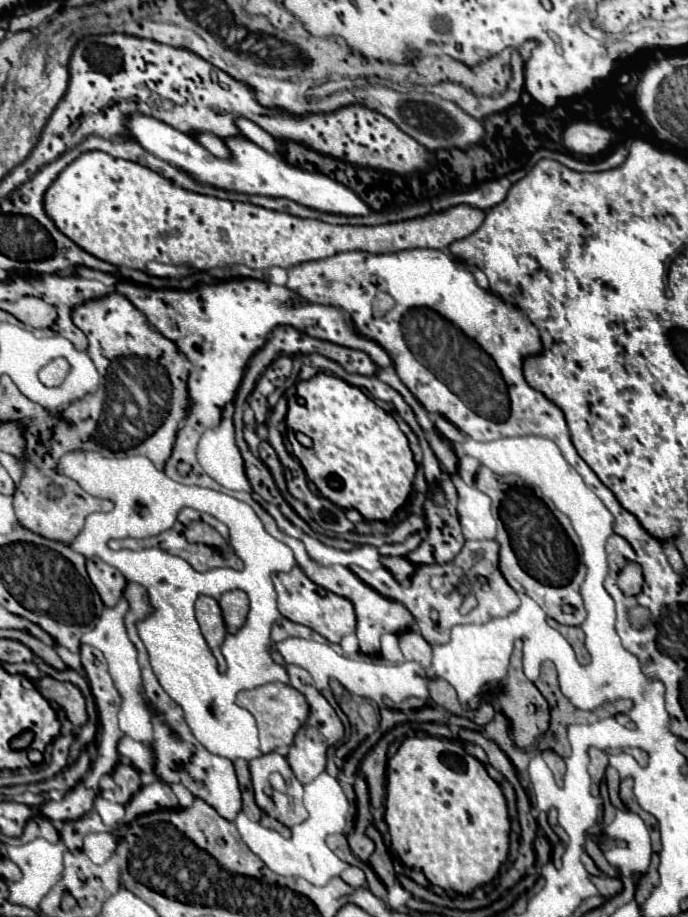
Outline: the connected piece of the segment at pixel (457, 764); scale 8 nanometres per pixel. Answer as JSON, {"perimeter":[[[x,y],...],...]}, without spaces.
{"perimeter":[[[413,736],[407,737],[405,742],[399,746],[397,754],[389,760],[389,772],[387,772],[387,800],[385,800],[384,820],[387,822],[389,836],[391,836],[391,850],[397,854],[399,860],[413,870],[419,870],[425,874],[425,878],[443,888],[443,890],[453,890],[459,894],[471,894],[477,888],[489,884],[493,880],[493,876],[499,872],[499,868],[503,866],[503,862],[507,860],[507,852],[509,852],[509,816],[507,816],[507,802],[505,796],[499,788],[499,784],[487,774],[485,766],[471,754],[465,752],[465,748],[457,742],[451,742],[447,738],[435,738],[435,736]]]}

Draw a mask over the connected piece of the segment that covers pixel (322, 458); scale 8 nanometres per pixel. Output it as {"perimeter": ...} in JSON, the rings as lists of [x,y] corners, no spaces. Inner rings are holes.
{"perimeter":[[[323,372],[315,374],[311,380],[299,382],[295,396],[289,400],[287,410],[287,438],[293,446],[293,454],[305,468],[309,480],[317,490],[341,508],[355,508],[365,520],[391,520],[393,514],[409,500],[411,484],[415,476],[415,460],[409,442],[395,418],[377,406],[369,396],[365,396],[357,386],[343,382],[337,376],[327,376]],[[295,432],[303,432],[313,440],[313,448],[303,448],[295,440]]]}

